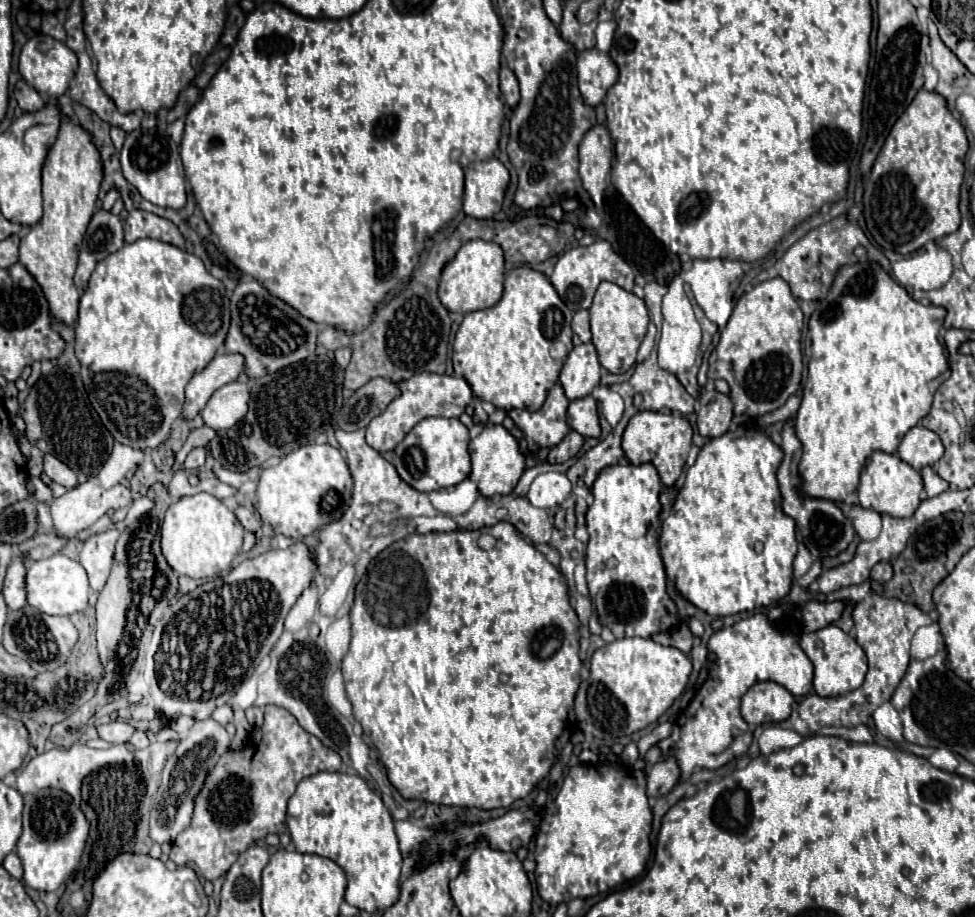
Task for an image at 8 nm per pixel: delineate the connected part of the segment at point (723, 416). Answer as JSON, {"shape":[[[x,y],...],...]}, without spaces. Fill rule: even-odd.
{"shape":[[[704,390],[698,398],[698,432],[706,438],[722,436],[732,422],[732,400],[716,390]]]}

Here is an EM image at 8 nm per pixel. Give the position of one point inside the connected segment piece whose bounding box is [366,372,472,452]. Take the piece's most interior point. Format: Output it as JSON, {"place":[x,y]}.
{"place":[427,394]}

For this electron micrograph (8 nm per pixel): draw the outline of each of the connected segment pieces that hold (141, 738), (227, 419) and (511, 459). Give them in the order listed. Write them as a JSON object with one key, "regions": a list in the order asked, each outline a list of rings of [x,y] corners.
{"regions":[[[[136,728],[134,734],[132,734],[132,738],[130,738],[130,742],[132,742],[132,746],[134,746],[136,750],[140,750],[140,748],[146,748],[146,746],[150,744],[150,736],[148,736],[146,730]]],[[[230,382],[218,388],[202,410],[204,424],[214,430],[232,428],[240,422],[248,410],[248,386],[242,382]]],[[[488,424],[476,438],[470,440],[468,450],[472,458],[470,480],[478,482],[478,488],[486,498],[492,498],[496,494],[506,496],[514,490],[526,468],[526,456],[520,452],[518,440],[502,424]]]]}

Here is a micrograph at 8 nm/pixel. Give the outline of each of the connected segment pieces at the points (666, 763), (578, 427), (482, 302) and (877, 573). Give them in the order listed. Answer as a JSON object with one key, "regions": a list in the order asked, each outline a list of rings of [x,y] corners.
{"regions":[[[[668,756],[660,762],[656,762],[650,772],[648,772],[648,796],[650,798],[660,798],[672,792],[672,788],[680,782],[680,772],[678,772],[678,762],[674,756]]],[[[592,396],[572,400],[568,406],[568,424],[572,430],[586,438],[598,438],[600,436],[600,416],[598,416],[598,404]]],[[[472,240],[466,242],[456,258],[446,264],[440,276],[440,300],[450,312],[476,312],[492,308],[502,298],[502,286],[504,284],[504,252],[494,242],[484,240]]],[[[878,562],[870,572],[870,580],[874,582],[888,582],[890,578],[892,578],[892,566],[888,562]]]]}

